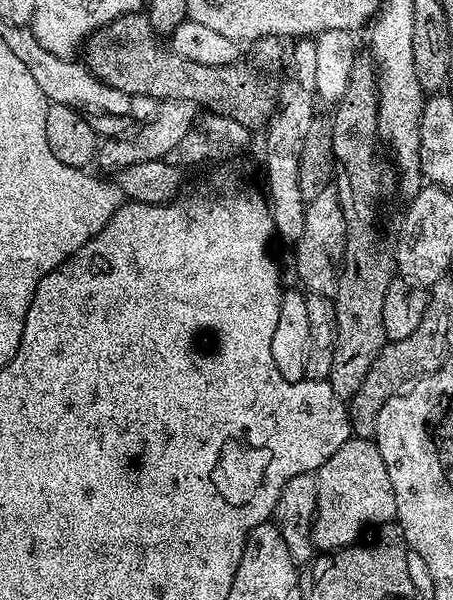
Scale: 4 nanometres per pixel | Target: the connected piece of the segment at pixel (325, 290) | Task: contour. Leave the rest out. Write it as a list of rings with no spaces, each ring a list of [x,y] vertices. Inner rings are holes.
[[[334,187],[321,191],[317,199],[313,199],[305,211],[305,227],[301,231],[301,239],[294,242],[295,273],[299,276],[298,284],[308,294],[334,298],[339,286],[339,271],[343,267],[345,251],[345,215],[341,215],[341,207]]]

